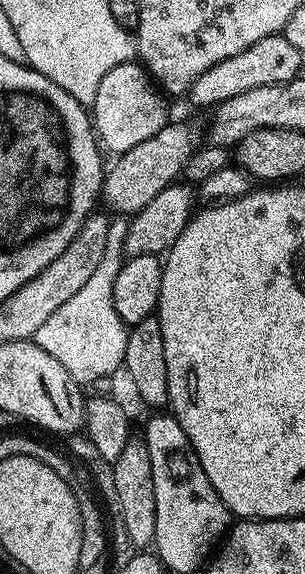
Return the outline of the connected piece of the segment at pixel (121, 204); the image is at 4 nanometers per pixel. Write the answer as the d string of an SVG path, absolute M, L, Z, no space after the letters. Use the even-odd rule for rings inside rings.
M168 122L164 128L158 130L152 138L146 139L144 142L134 146L133 149L119 153L115 157L116 160L105 171L104 186L102 189L103 203L108 203L116 214L135 214L142 211L150 202L154 202L154 198L158 194L162 194L162 190L166 190L172 183L183 173L186 162L196 153L197 148L202 144L202 132L196 128L191 128L188 124L174 124Z

